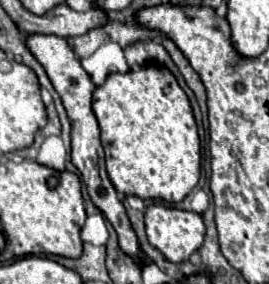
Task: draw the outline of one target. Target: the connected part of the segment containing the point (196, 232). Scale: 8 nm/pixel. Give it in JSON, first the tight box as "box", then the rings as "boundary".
{"box":[144,204,206,264],"boundary":[[[152,204],[146,208],[144,222],[148,242],[174,264],[188,260],[204,242],[206,228],[196,212]]]}

